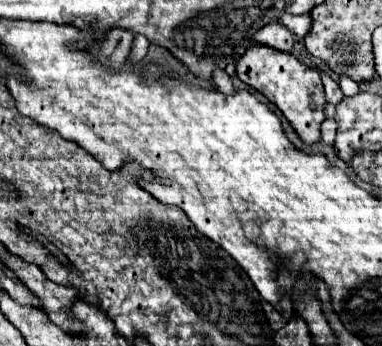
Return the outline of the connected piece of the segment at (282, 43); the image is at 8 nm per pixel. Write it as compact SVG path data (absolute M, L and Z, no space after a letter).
M277 21L259 29L259 33L255 35L255 41L261 45L271 45L281 51L291 51L293 43L295 43L293 33L285 25L279 25Z

